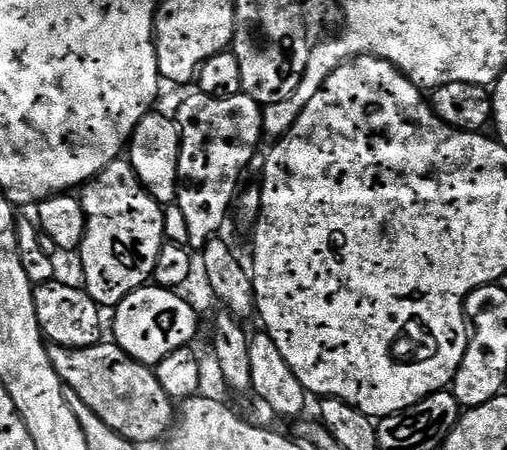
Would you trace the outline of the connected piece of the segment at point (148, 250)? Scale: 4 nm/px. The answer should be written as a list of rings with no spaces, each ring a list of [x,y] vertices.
[[[126,159],[112,162],[87,181],[80,200],[86,216],[86,234],[80,250],[84,288],[100,307],[113,307],[153,278],[156,255],[160,255],[166,241],[166,214],[163,206],[148,195]]]

